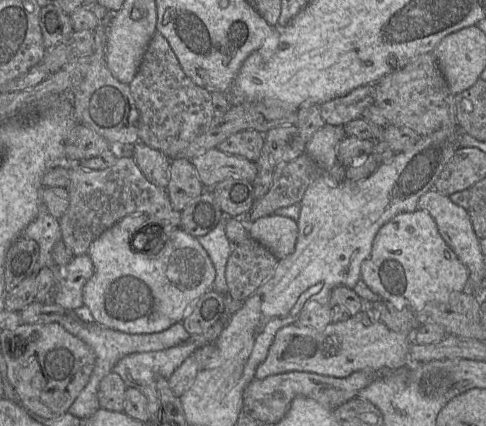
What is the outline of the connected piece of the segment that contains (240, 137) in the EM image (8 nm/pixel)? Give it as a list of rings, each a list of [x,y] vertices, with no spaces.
[[[246,129],[232,134],[218,144],[216,148],[227,154],[240,155],[256,162],[264,144],[265,136],[263,133],[253,129]]]

